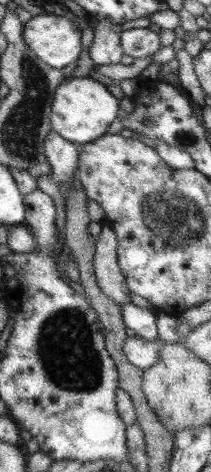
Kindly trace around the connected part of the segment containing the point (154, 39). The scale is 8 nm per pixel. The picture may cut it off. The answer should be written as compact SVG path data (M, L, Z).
M132 28L122 31L119 39L123 54L132 58L148 58L162 48L161 36L148 28Z

